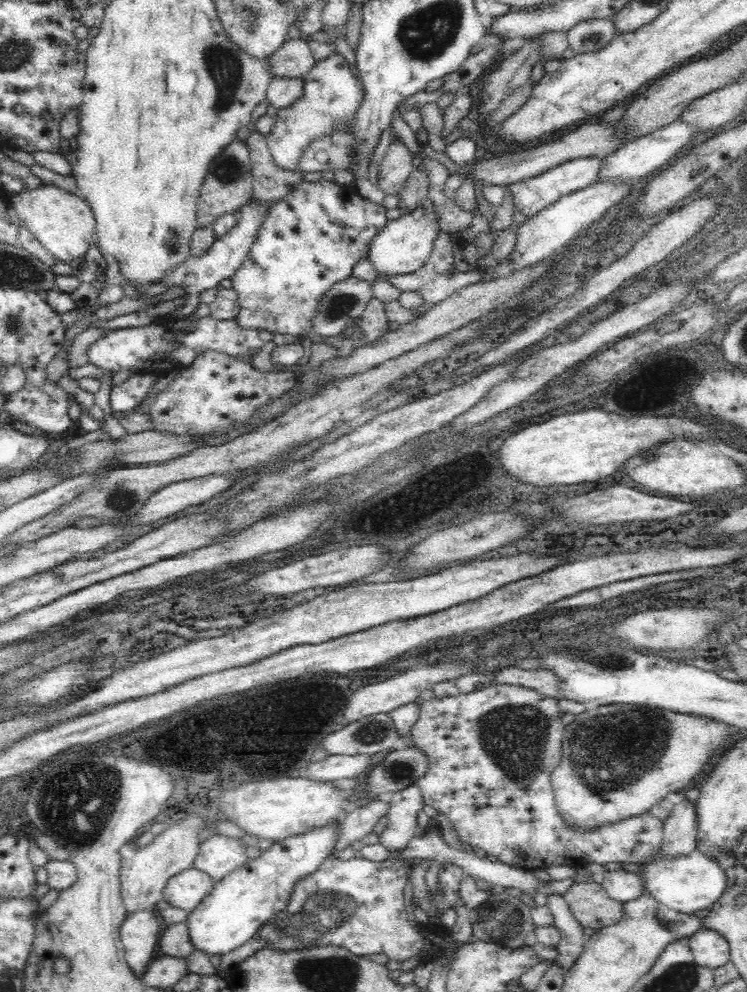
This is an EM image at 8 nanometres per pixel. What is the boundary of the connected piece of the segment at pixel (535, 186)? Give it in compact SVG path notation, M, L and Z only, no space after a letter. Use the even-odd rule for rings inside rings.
M593 156L588 158L575 158L568 162L563 162L546 172L520 182L512 182L506 186L513 201L514 212L523 214L526 218L536 216L541 210L554 204L558 199L570 193L582 190L596 182L598 168L602 164L602 157Z

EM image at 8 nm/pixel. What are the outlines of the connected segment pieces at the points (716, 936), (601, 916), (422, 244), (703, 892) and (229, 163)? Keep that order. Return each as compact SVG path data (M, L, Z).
M701 927L688 938L693 959L700 966L717 969L731 960L729 942L715 930Z
M577 882L563 894L574 918L593 930L616 924L623 915L624 904L610 898L596 882Z
M428 201L427 204L416 207L395 220L387 221L384 228L370 242L367 252L376 269L377 277L383 273L390 276L406 275L418 271L418 268L426 264L432 252L434 241L441 233L438 220L434 203Z
M694 849L686 856L677 856L671 859L658 859L654 861L654 856L648 858L643 863L644 873L642 874L645 891L650 893L658 903L664 904L667 908L676 912L688 915L704 915L726 892L728 879L722 867L714 860L706 857L704 853Z
M234 139L211 162L201 193L197 200L197 226L210 226L223 214L230 214L244 206L253 196L253 174L251 173L251 160L246 143Z

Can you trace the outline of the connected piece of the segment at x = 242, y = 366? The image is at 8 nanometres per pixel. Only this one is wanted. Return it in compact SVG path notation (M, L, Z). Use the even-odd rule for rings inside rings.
M220 352L198 355L189 367L182 369L150 408L154 421L152 430L192 435L228 433L236 423L248 420L258 406L282 396L297 383L297 375L292 371L261 372L252 367L250 359L234 359Z

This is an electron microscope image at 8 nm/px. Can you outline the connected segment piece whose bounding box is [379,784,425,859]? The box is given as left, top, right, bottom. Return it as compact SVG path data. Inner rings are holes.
M412 784L410 787L402 788L386 797L389 804L388 825L382 834L380 834L380 844L383 844L390 858L399 858L401 850L415 838L416 813L422 809L423 797L419 787ZM398 853L398 856L393 856Z

